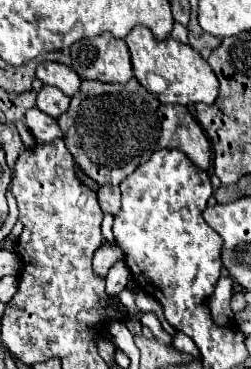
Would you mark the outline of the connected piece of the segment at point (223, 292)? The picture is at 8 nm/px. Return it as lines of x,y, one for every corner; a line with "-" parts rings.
225,272
219,282
217,282
217,288
209,300
209,308
211,308
211,314
213,314
213,320
221,326
229,324
229,320
233,318
233,312
229,308
229,298
233,294
233,278

